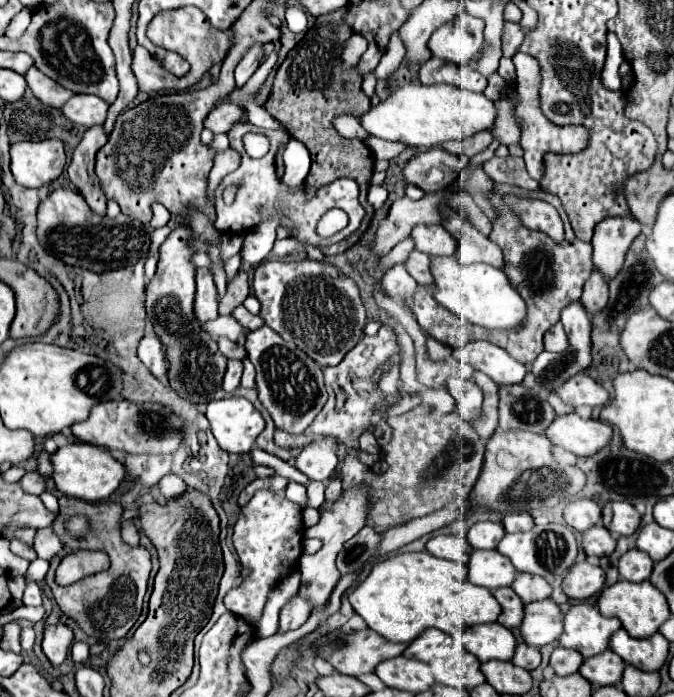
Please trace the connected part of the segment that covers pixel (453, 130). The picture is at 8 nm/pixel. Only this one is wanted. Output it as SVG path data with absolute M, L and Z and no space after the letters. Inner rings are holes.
M404 84L396 86L378 106L370 106L370 110L360 116L360 124L372 136L402 142L412 148L432 148L446 140L462 140L480 130L488 130L494 118L496 108L484 94L448 84Z

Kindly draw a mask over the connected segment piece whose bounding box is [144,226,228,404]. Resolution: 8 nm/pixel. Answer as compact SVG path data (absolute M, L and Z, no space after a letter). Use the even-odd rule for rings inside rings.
M180 226L172 230L168 240L160 246L160 262L154 278L146 286L144 306L148 320L154 326L156 336L164 346L164 354L168 358L168 386L184 400L192 404L204 404L222 396L222 378L226 372L228 358L220 354L216 340L208 332L204 332L200 322L194 316L194 266L190 264L192 250L188 246L190 228Z

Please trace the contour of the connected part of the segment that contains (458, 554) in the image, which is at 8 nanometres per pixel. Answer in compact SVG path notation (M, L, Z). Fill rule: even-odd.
M440 534L428 540L426 550L430 554L434 554L436 558L444 558L444 560L454 560L460 564L468 564L468 558L472 554L472 546L468 544L466 538L454 536L454 534Z

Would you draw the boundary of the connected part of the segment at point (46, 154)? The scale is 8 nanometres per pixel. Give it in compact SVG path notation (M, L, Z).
M60 140L18 142L10 146L10 170L16 182L24 188L42 188L62 174L66 164L64 146Z

